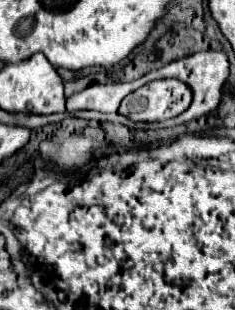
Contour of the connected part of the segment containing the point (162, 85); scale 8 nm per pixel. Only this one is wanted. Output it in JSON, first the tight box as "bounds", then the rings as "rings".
{"bounds":[119,79,191,121],"rings":[[[159,79],[145,83],[129,93],[121,105],[119,115],[131,121],[163,121],[183,113],[191,105],[191,89],[177,79]]]}

